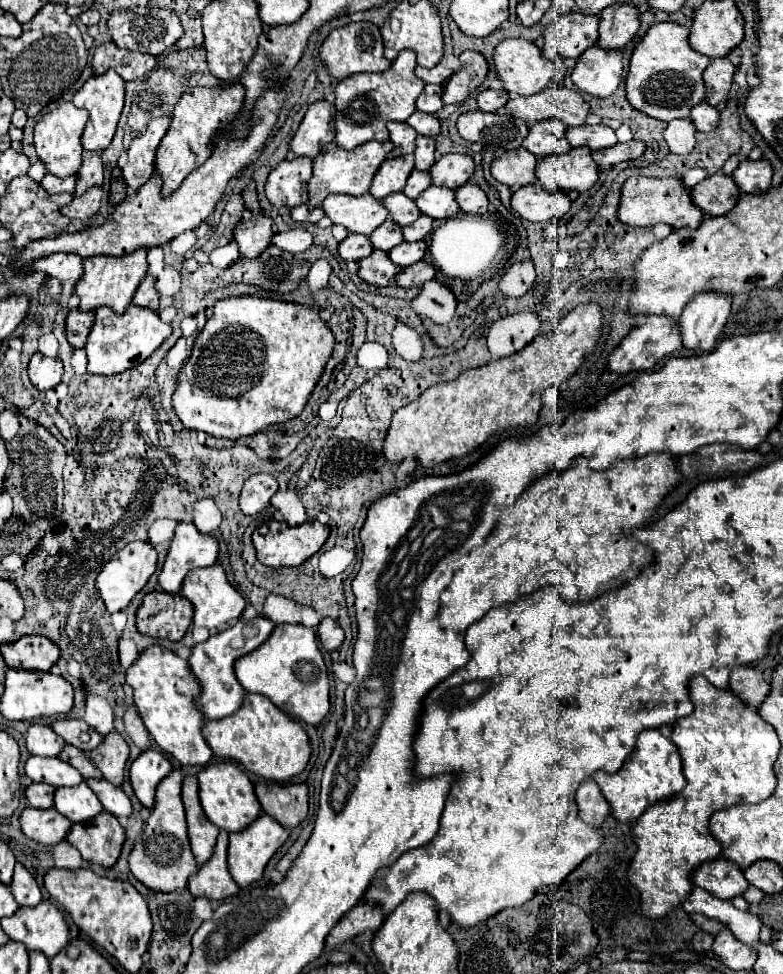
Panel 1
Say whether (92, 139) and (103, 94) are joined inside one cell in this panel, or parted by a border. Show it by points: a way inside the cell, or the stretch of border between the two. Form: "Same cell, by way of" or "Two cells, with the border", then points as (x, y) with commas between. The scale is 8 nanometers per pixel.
Same cell, by way of (94, 139)

